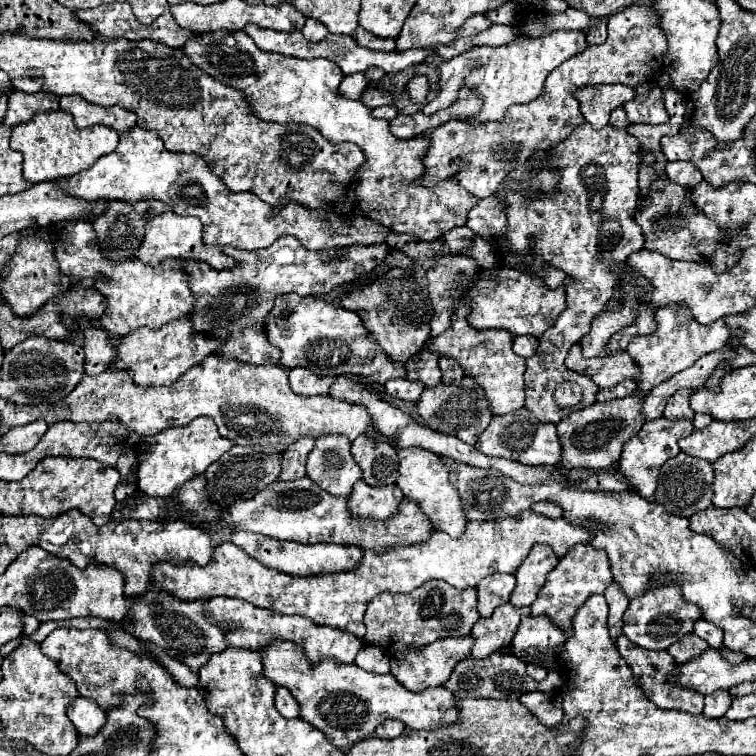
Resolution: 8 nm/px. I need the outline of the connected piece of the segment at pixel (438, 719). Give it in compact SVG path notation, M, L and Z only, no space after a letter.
M273 638L259 652L263 676L275 686L285 686L299 704L299 718L321 730L341 752L369 738L389 718L405 722L411 730L437 730L445 724L455 724L459 718L457 700L447 688L429 688L415 694L399 684L393 674L373 674L353 662L343 664L335 658L311 662L297 644L281 638Z

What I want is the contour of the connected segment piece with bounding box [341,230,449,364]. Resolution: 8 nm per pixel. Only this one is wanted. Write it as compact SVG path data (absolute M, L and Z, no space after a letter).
M391 230L385 238L385 244L387 242L391 244L393 250L401 248L403 254L415 262L415 266L411 270L393 270L383 276L377 276L371 284L345 294L341 298L341 304L343 304L343 308L349 308L355 314L359 314L359 318L363 320L363 324L367 328L377 328L377 330L369 330L369 332L379 332L375 338L379 342L383 342L383 344L379 344L381 350L391 360L405 364L413 354L417 354L425 346L425 342L429 340L429 332L431 332L429 322L433 316L433 308L431 308L431 300L429 300L429 292L427 292L425 272L435 266L433 260L437 256L449 254L449 248L441 240L421 242L421 240L415 240L415 236L395 234Z

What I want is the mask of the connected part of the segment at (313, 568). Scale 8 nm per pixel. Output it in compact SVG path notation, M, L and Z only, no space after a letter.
M235 532L229 538L233 544L243 548L251 558L259 560L261 564L269 568L277 568L281 572L291 572L295 576L313 576L313 574L333 574L333 572L345 572L359 564L361 560L361 548L359 546L333 546L333 544L313 544L303 546L297 542L281 542L273 540L269 536L253 536L253 532Z

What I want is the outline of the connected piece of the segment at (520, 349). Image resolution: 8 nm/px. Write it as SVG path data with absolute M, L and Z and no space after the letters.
M515 336L513 342L513 352L521 358L531 358L539 350L539 338L535 336Z

